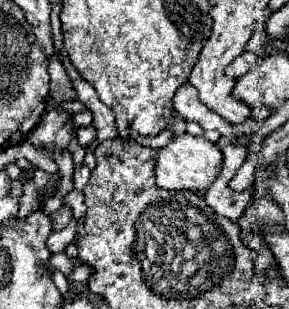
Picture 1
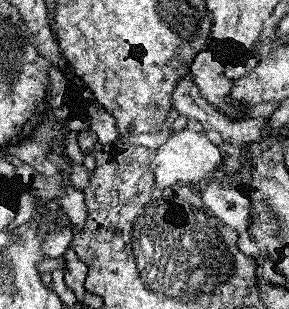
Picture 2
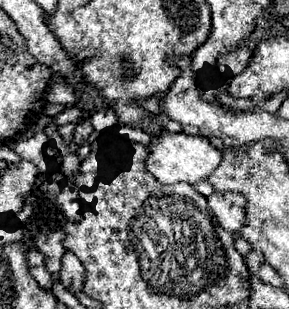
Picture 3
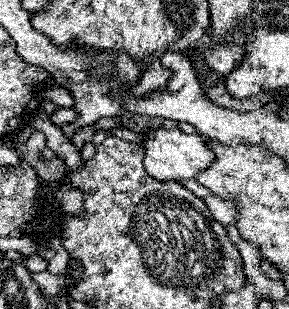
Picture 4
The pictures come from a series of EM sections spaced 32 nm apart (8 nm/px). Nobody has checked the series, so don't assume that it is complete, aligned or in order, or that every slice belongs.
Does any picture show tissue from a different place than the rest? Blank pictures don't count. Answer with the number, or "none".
none

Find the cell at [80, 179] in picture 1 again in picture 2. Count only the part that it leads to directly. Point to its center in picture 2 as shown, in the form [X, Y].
[79, 176]

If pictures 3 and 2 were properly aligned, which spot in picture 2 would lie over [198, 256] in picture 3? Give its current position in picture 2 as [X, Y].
[196, 255]

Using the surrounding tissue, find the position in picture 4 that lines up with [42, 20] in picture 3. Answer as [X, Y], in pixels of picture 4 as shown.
[37, 25]

